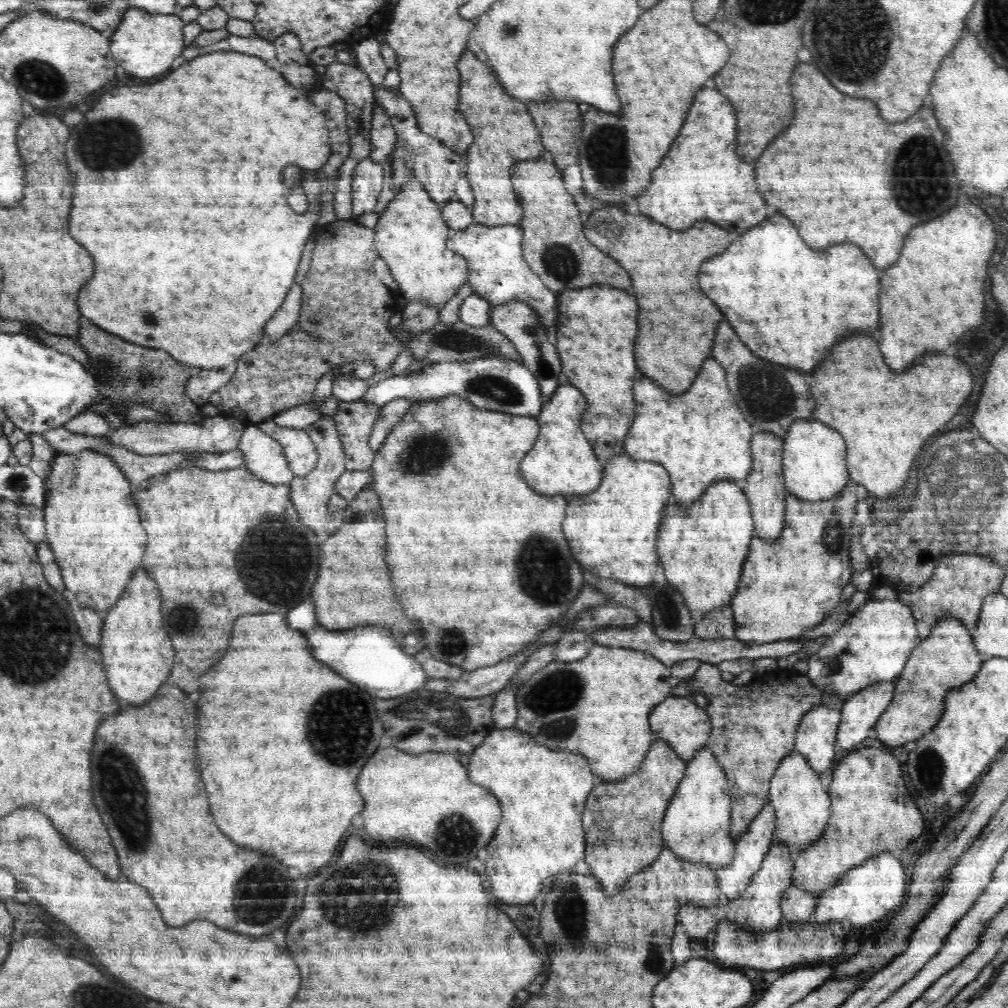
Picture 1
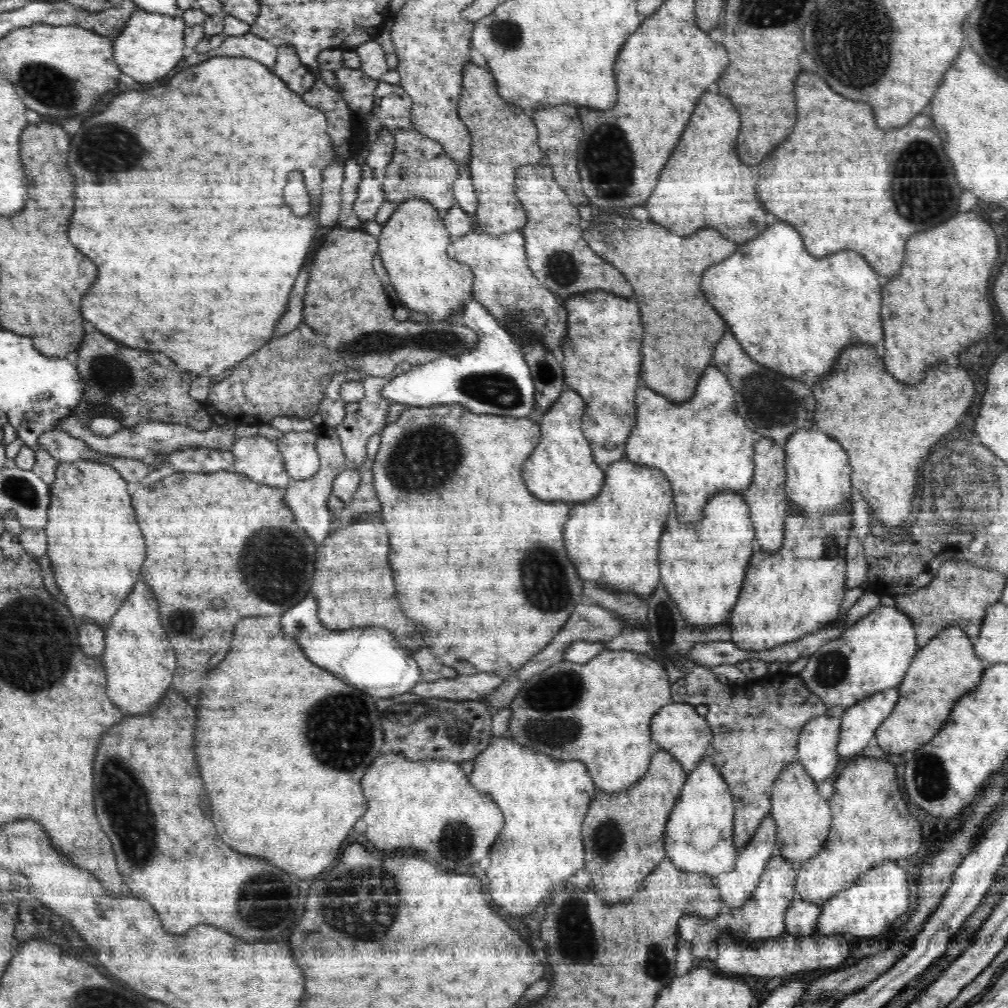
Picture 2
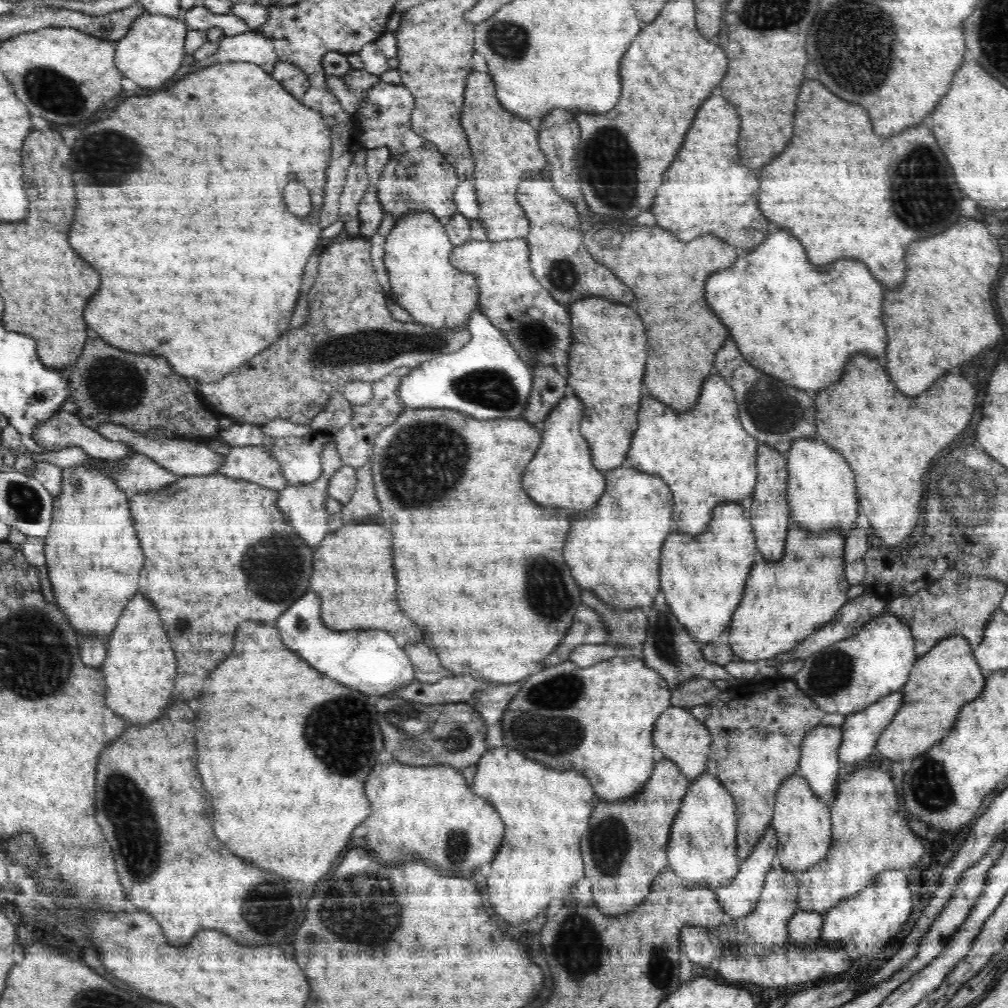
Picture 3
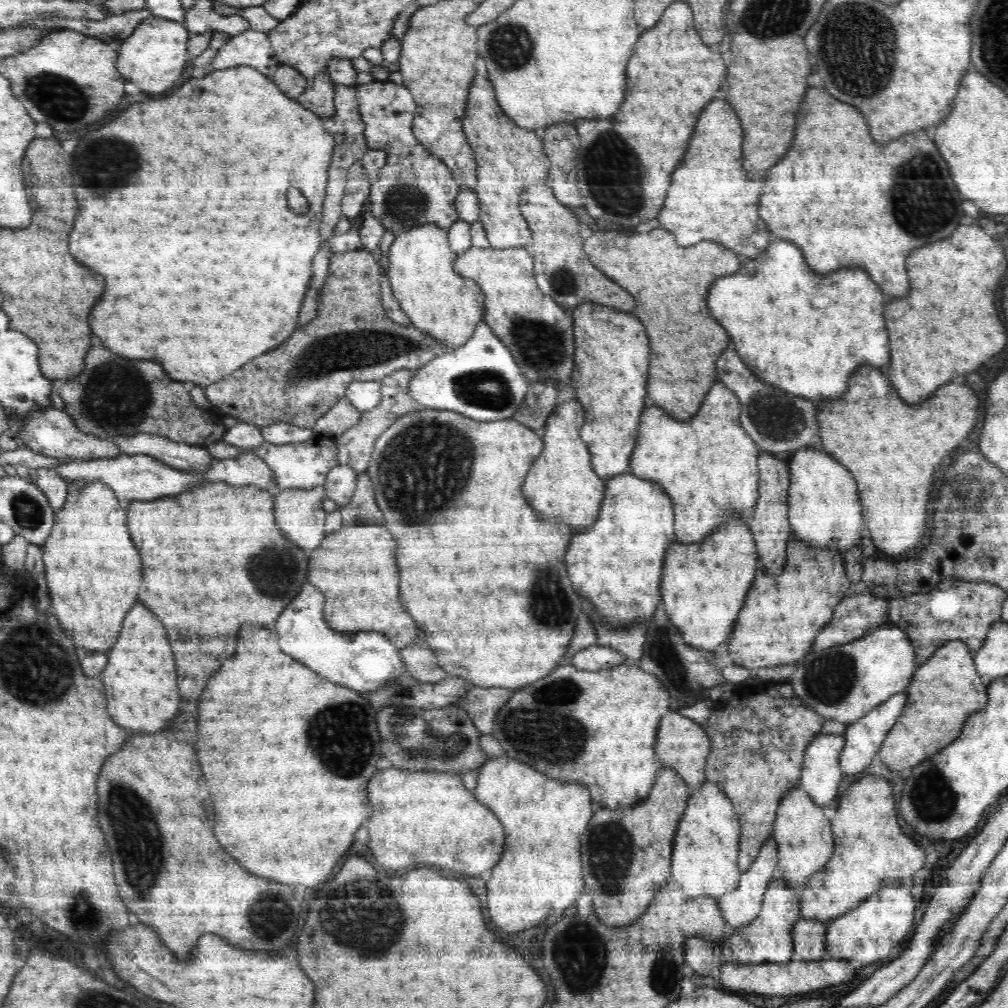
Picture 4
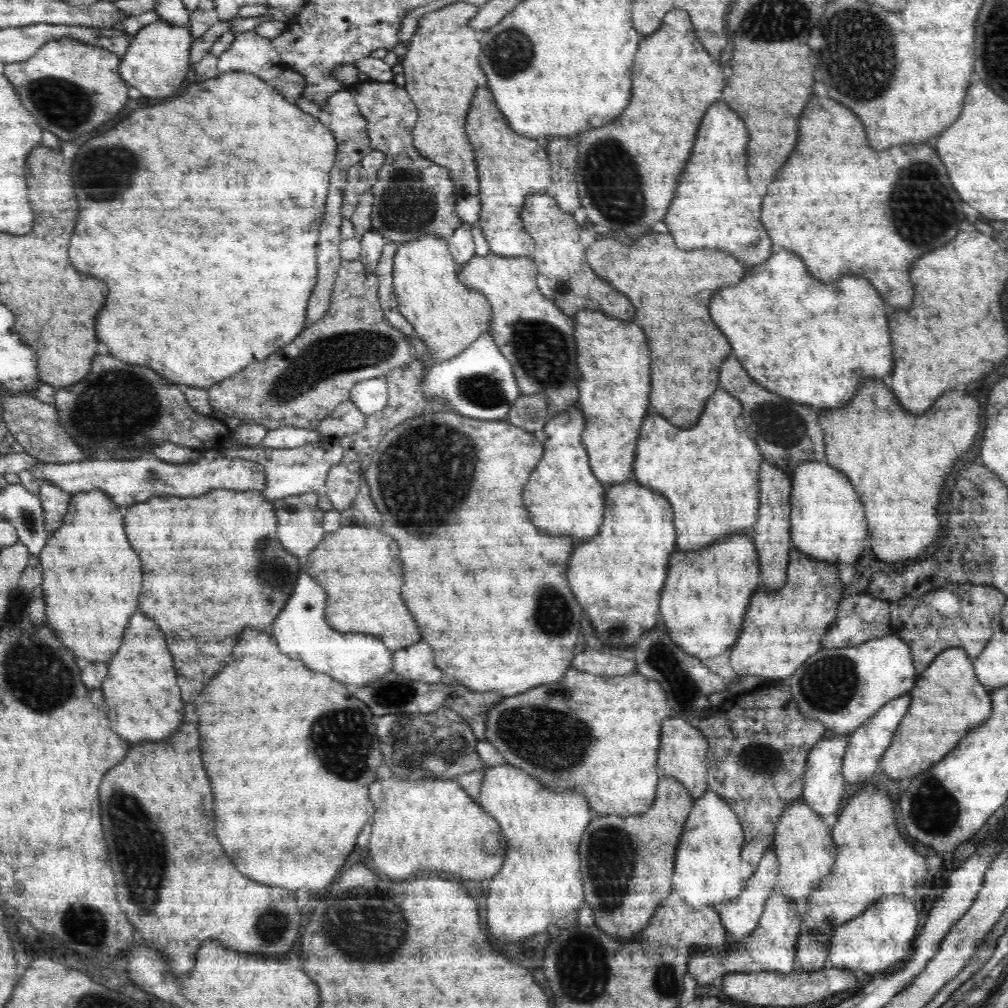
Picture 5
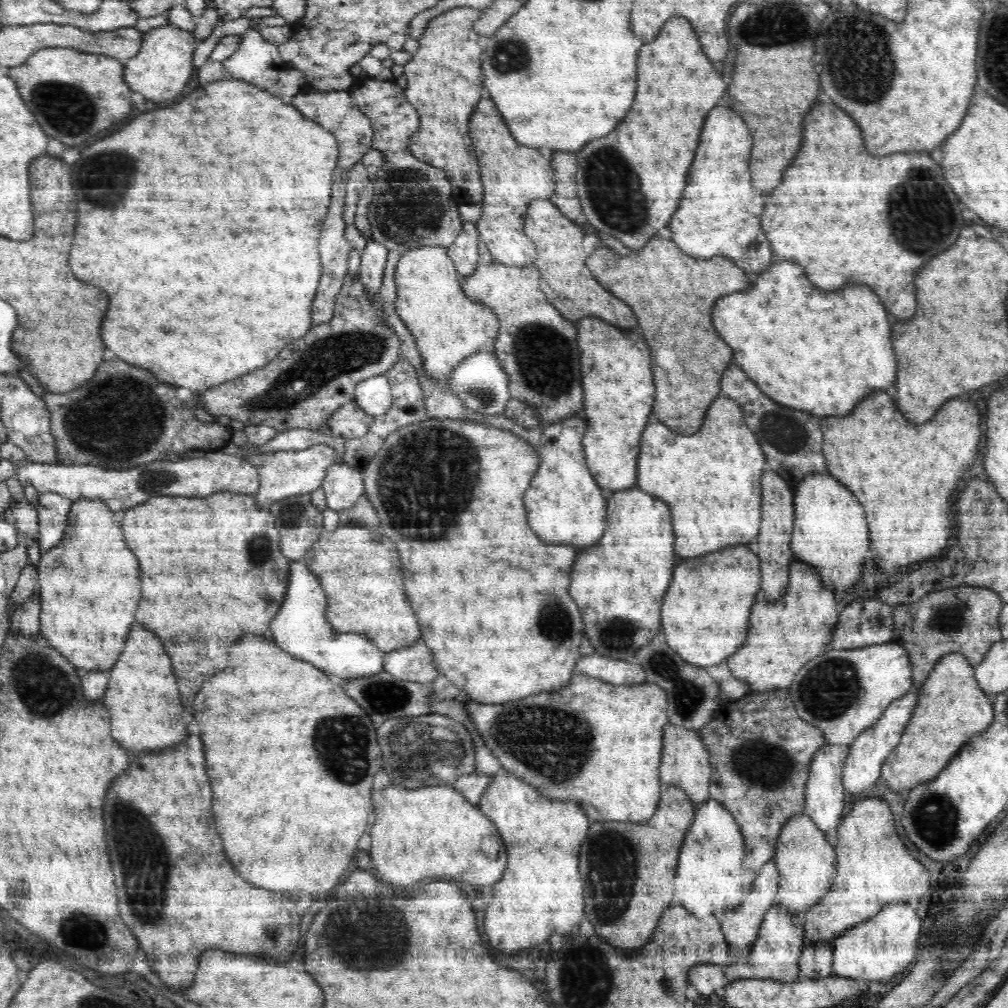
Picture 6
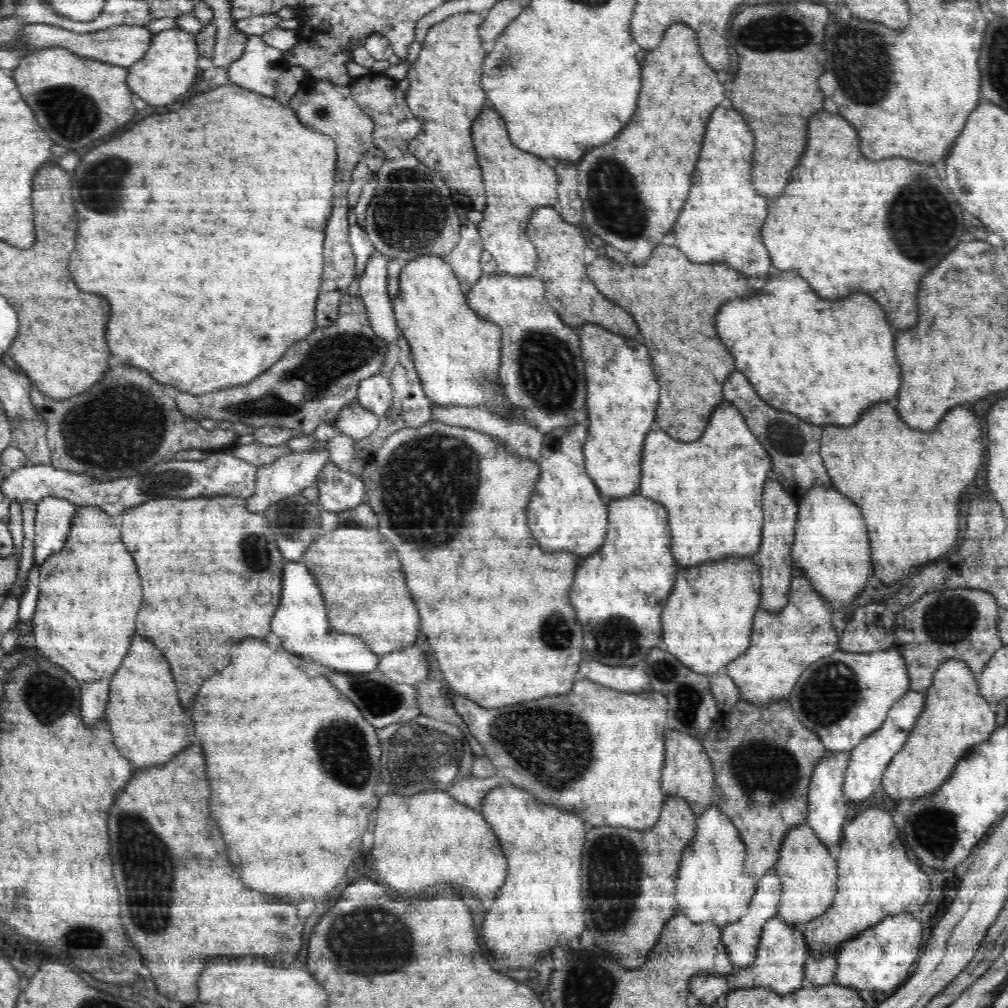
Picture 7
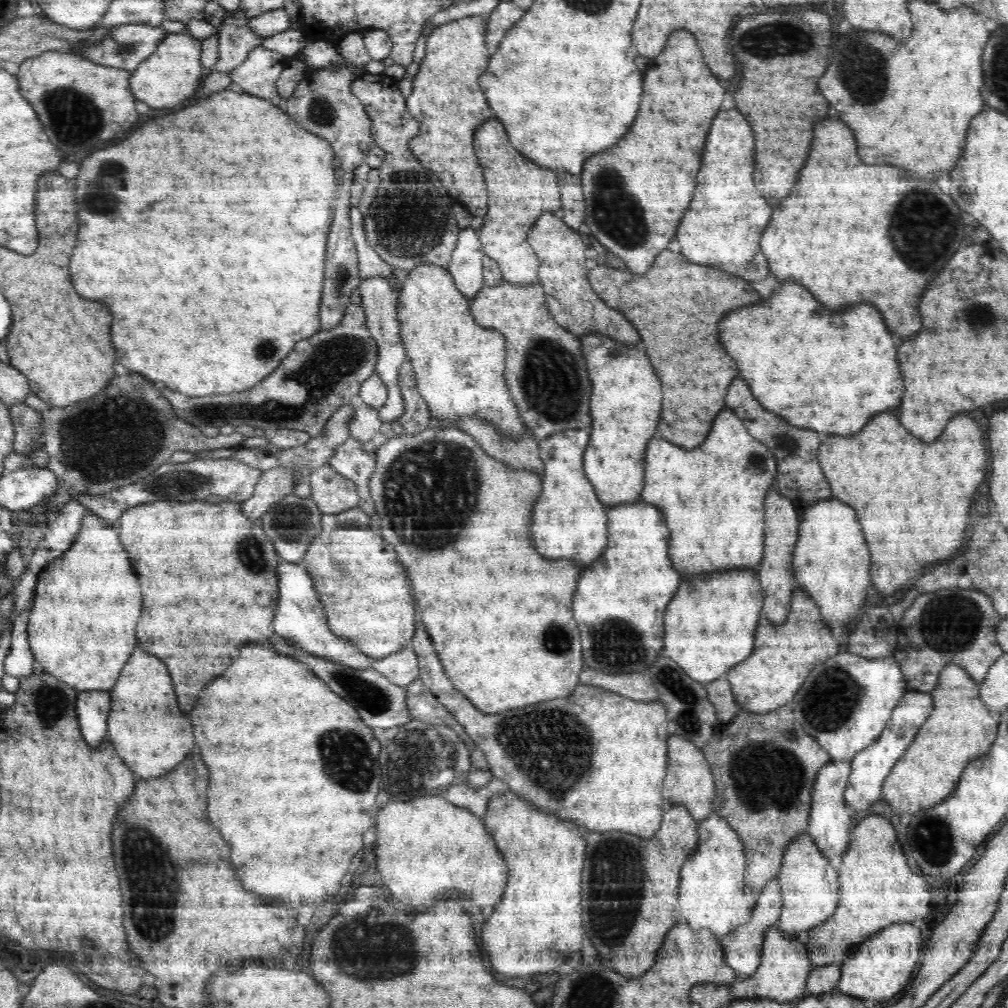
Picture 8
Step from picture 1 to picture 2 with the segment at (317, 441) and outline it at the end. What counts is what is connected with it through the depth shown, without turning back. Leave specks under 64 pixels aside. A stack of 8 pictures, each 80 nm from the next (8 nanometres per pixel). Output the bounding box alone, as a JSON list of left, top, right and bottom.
[284,425,347,542]

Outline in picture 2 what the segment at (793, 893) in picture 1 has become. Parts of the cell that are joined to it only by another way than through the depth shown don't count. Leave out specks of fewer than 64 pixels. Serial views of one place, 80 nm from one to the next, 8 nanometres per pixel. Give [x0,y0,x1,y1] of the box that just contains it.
[784,897,819,936]

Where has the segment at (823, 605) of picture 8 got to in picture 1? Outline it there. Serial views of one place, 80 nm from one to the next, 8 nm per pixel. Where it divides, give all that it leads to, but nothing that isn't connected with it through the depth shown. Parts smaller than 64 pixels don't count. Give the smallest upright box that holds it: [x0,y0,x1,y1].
[783,418,850,502]

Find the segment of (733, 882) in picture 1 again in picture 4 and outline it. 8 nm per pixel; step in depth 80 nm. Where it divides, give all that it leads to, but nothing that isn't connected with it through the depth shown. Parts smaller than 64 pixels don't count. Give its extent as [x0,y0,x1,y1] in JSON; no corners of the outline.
[717,835,777,929]

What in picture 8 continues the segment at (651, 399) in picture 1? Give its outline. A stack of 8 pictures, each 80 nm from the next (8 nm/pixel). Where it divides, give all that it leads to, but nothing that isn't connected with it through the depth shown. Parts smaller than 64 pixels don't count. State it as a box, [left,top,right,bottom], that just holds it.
[640,407,777,574]

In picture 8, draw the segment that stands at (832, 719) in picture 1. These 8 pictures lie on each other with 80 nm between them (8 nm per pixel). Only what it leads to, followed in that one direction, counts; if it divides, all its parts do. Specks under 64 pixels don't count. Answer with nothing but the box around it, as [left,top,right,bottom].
[807,759,851,858]

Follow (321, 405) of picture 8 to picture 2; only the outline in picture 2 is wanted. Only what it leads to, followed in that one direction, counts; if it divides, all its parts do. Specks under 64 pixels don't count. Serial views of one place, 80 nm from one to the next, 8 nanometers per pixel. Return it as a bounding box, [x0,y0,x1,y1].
[206,226,480,428]

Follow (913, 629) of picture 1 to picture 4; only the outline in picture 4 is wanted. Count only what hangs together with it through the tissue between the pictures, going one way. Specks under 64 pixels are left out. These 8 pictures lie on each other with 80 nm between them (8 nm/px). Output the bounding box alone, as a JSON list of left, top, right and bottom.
[788,622,918,725]

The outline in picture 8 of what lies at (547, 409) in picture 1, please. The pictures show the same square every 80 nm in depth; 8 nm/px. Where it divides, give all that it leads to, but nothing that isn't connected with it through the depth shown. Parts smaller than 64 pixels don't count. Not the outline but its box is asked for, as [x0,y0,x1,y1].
[532,428,607,568]

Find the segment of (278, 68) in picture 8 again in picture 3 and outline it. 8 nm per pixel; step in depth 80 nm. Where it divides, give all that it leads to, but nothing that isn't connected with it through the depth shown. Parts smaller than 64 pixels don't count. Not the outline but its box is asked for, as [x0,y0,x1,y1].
[193,30,278,75]

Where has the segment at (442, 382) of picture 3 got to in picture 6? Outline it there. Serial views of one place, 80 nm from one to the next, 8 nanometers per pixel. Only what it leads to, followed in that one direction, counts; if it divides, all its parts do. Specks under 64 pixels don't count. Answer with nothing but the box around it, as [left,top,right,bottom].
[448,352,511,416]

